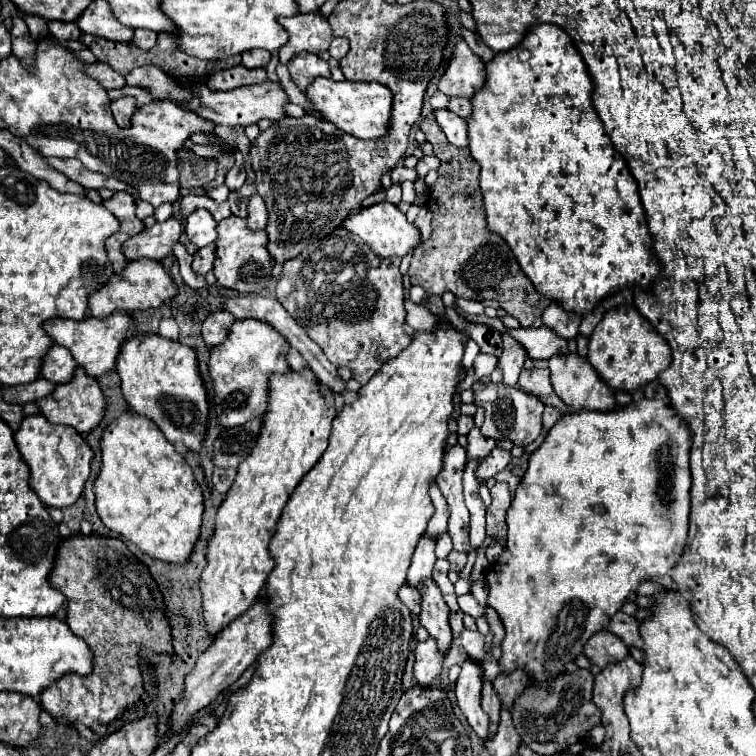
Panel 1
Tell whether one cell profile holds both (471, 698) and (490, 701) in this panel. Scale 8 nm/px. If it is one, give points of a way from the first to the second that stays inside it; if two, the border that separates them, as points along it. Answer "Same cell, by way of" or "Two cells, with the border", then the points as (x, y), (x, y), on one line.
Two cells, with the border (484, 679), (481, 706), (482, 709), (489, 715), (488, 739)

